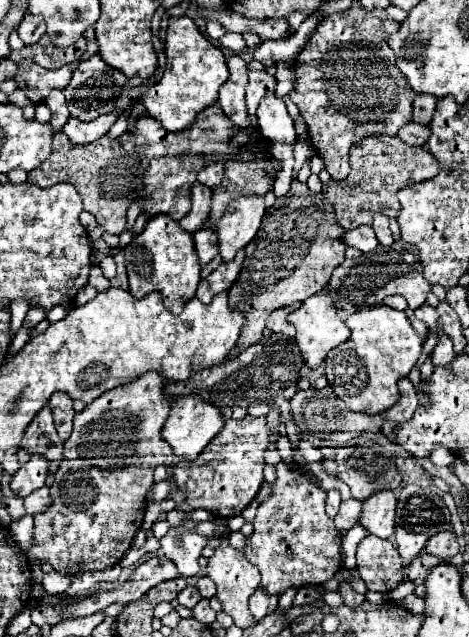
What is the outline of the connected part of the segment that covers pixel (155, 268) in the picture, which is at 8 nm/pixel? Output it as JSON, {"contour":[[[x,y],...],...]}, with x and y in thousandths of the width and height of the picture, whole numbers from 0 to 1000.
{"contour":[[[324,339],[311,358],[260,392],[269,405],[277,458],[286,468],[307,468],[316,458],[337,455],[345,458],[354,480],[367,490],[384,490],[388,477],[418,462],[418,449],[426,443],[426,411],[409,367],[388,361],[362,339]]]}

